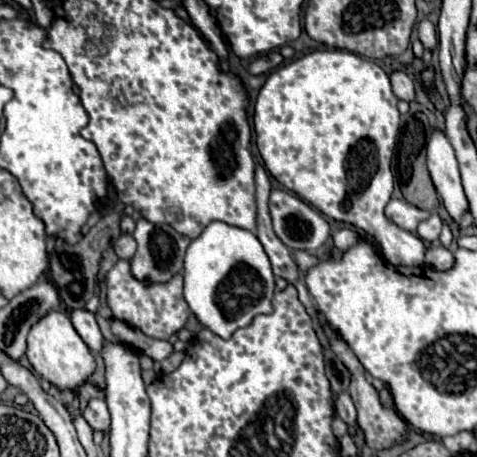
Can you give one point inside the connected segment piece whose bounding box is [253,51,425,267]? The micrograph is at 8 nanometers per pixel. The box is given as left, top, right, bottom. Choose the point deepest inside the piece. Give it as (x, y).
(327, 124)

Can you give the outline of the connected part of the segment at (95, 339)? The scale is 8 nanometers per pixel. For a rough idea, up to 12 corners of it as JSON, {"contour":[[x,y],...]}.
{"contour":[[85,309],[71,313],[73,327],[91,349],[99,353],[103,345],[95,315]]}

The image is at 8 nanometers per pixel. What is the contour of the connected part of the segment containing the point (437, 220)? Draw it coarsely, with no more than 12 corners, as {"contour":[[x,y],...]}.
{"contour":[[431,215],[417,227],[423,241],[437,241],[441,217]]}

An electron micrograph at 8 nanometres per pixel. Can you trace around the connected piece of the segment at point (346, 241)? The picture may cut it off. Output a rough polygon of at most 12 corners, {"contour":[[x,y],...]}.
{"contour":[[353,229],[333,233],[333,243],[339,251],[349,249],[359,241]]}

